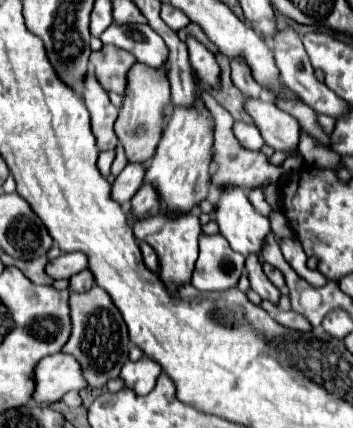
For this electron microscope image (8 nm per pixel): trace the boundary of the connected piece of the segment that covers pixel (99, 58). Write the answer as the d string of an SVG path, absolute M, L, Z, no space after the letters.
M104 45L101 50L91 52L89 62L92 70L97 70L95 74L103 90L123 96L129 68L137 62L135 56L117 46Z

